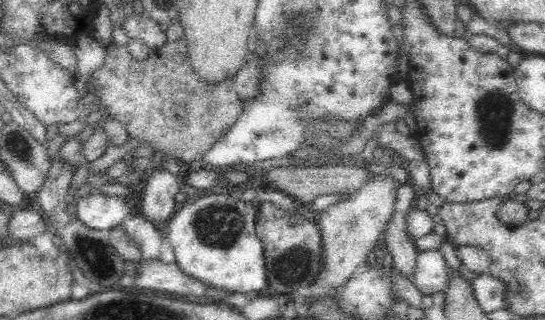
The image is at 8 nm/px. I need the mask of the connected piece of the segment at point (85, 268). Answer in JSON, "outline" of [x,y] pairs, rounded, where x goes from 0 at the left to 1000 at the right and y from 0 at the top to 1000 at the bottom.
{"outline":[[[101,494],[92,516],[88,553],[77,575],[77,591],[62,606],[62,644],[88,684],[97,725],[112,741],[112,775],[127,797],[130,819],[165,884],[180,884],[191,903],[215,903],[218,872],[229,859],[229,813],[215,794],[202,766],[200,722],[161,713],[147,700],[127,672],[121,656],[119,613],[132,563],[138,519],[116,513],[108,494]]]}

